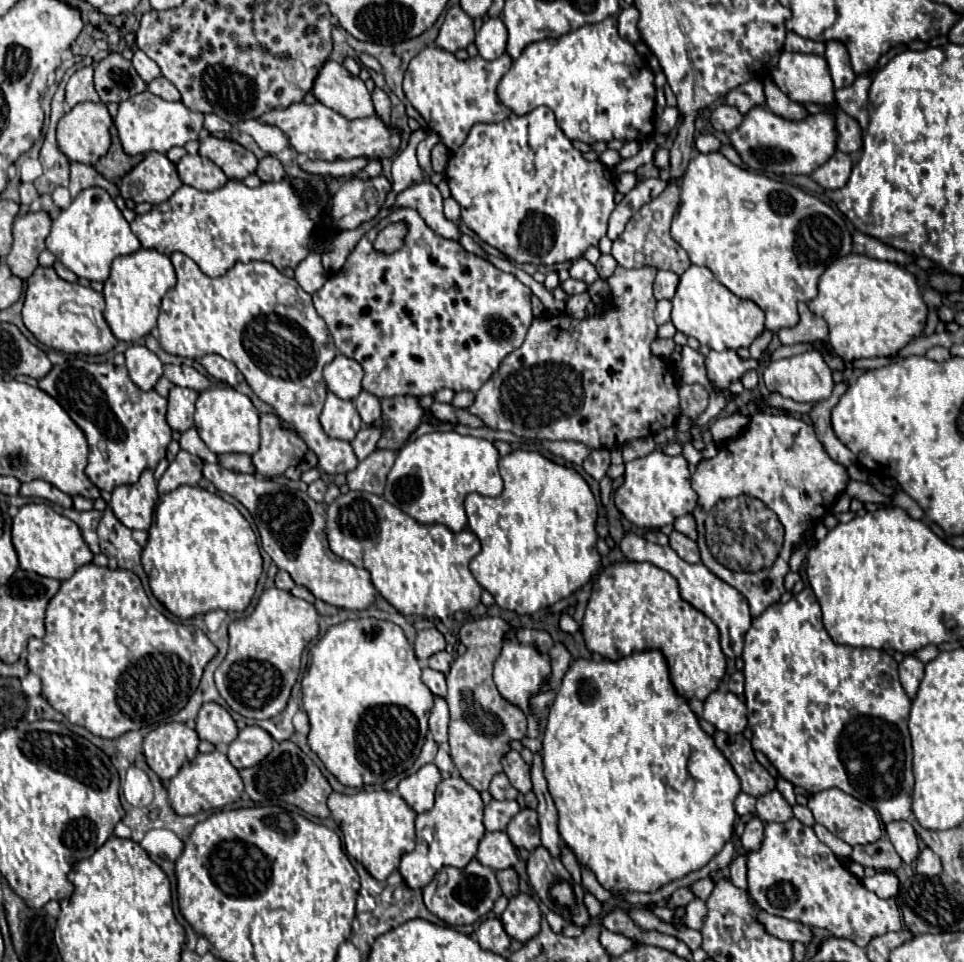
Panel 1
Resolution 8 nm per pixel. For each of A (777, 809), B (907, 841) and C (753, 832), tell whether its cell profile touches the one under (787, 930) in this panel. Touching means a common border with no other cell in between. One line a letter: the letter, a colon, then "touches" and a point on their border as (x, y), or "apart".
A: apart
B: apart
C: apart

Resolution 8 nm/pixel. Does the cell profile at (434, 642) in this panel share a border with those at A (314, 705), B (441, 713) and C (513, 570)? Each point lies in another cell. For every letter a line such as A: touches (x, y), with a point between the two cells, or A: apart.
A: touches (416, 655)
B: apart
C: apart

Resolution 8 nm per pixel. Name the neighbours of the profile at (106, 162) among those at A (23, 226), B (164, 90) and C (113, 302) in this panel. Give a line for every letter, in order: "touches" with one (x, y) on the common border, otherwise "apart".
A: apart
B: apart
C: apart

